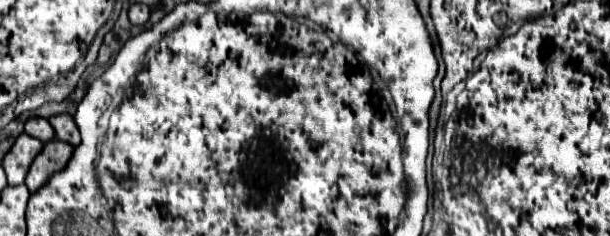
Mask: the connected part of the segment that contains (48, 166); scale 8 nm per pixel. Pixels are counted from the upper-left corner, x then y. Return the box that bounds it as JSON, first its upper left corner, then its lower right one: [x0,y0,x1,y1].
[25,139,73,193]

